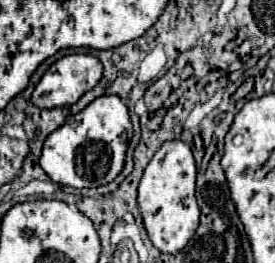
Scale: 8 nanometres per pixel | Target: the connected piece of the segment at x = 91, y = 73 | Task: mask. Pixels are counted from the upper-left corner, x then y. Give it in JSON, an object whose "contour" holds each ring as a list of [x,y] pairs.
{"contour":[[[68,54],[56,60],[40,78],[40,82],[34,86],[34,92],[30,96],[32,104],[38,108],[58,108],[58,106],[70,106],[74,104],[84,92],[94,88],[98,80],[102,78],[102,64],[98,58],[90,54]]]}

